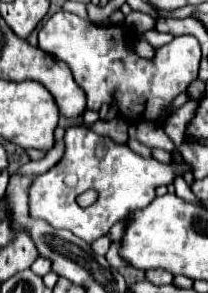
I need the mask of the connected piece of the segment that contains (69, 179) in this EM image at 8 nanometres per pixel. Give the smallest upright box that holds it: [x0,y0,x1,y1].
[29,127,191,243]

